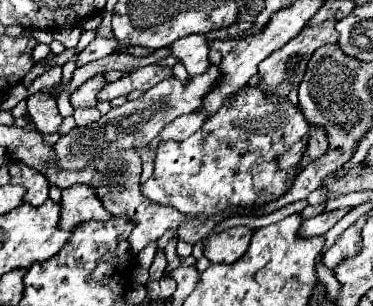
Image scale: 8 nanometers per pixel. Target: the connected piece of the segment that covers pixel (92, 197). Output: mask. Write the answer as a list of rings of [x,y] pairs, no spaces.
[[[73,185],[63,189],[61,203],[63,215],[59,221],[59,229],[65,231],[71,231],[85,221],[107,221],[113,217],[111,213],[107,213],[95,189],[89,185]]]

